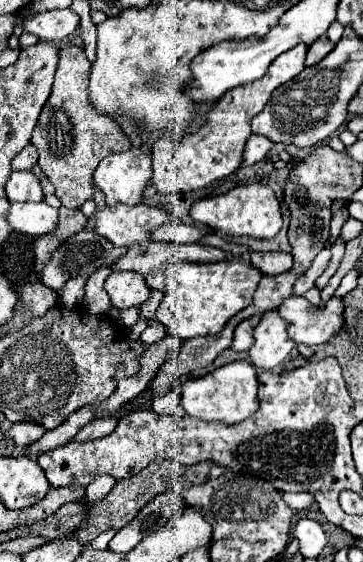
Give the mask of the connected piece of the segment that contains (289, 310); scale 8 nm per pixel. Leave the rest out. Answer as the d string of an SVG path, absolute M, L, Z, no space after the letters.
M289 297L279 309L279 315L289 321L289 335L295 343L323 345L341 331L345 323L345 303L341 297L329 299L327 307L313 307L303 297Z

